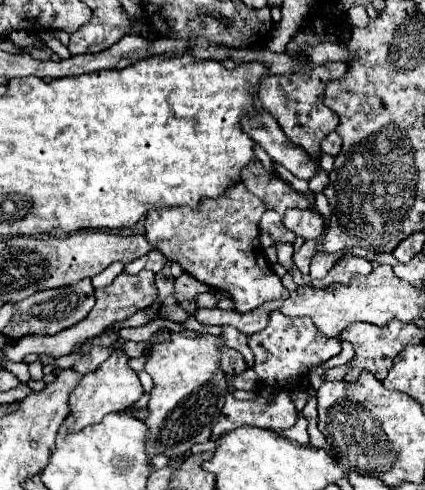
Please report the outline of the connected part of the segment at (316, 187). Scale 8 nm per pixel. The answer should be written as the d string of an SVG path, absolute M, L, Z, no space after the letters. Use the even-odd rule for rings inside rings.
M318 169L318 177L314 177L308 185L310 185L312 193L322 193L326 189L326 185L328 185L328 173L322 171L322 169Z

